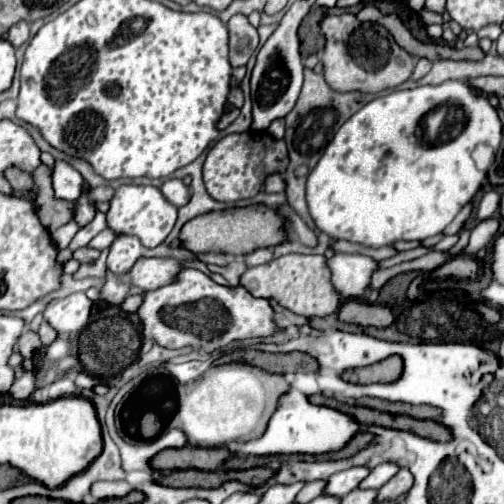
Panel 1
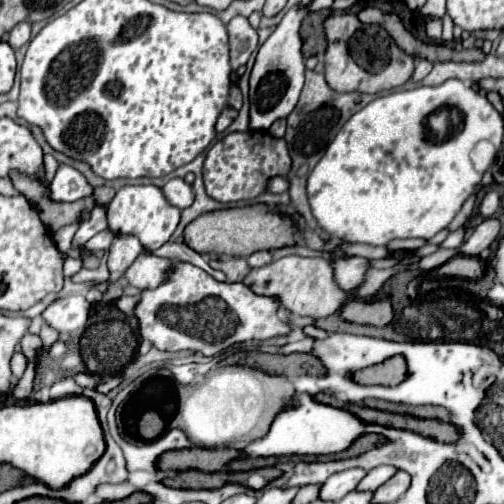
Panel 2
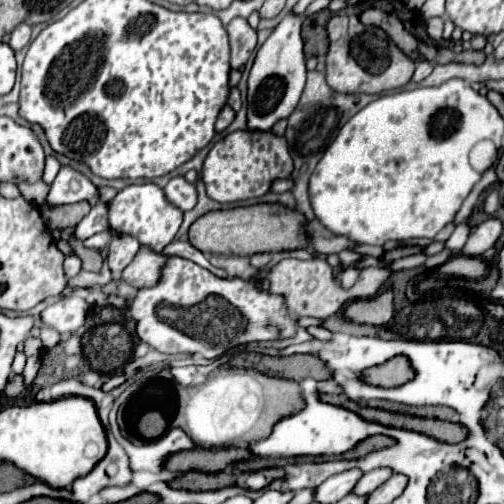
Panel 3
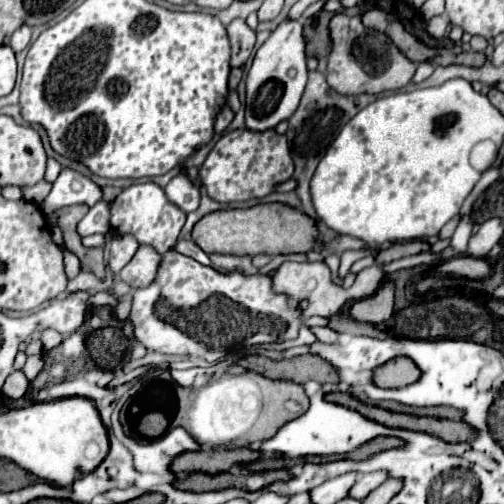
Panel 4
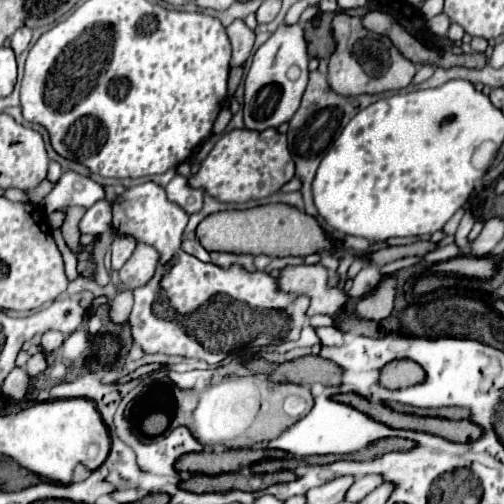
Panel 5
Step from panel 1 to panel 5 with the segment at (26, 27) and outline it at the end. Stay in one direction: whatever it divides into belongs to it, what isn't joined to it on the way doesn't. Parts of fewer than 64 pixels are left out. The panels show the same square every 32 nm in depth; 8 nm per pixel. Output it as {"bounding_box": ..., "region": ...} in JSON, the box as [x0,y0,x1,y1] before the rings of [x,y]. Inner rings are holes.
{"bounding_box":[10,28,32,56],"region":[[[20,28],[20,30],[16,30],[14,36],[10,38],[10,48],[14,50],[16,56],[20,56],[20,54],[28,48],[30,40],[32,40],[32,30],[30,30],[30,28]]]}

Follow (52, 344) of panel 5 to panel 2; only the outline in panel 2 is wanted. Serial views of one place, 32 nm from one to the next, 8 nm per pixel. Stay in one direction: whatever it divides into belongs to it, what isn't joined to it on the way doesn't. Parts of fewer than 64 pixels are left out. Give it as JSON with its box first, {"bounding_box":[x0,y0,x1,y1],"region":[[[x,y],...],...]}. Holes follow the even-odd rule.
{"bounding_box":[40,324,60,348],"region":[[[44,324],[44,326],[42,326],[42,330],[40,330],[40,338],[42,338],[44,346],[46,346],[46,348],[50,348],[52,344],[56,344],[56,342],[60,340],[60,334],[58,334],[54,328],[50,328],[48,324]]]}

